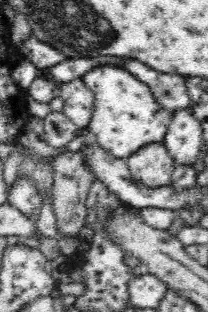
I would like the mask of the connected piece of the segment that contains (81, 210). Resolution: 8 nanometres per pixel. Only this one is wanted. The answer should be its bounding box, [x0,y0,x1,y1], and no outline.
[16,128,95,239]

